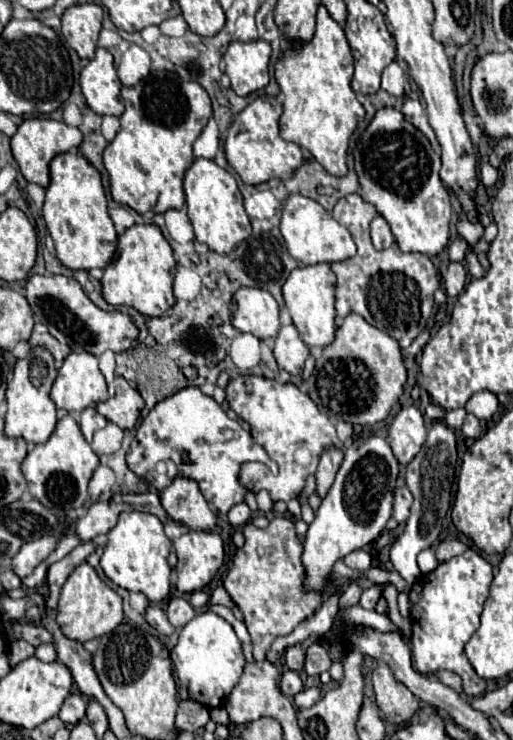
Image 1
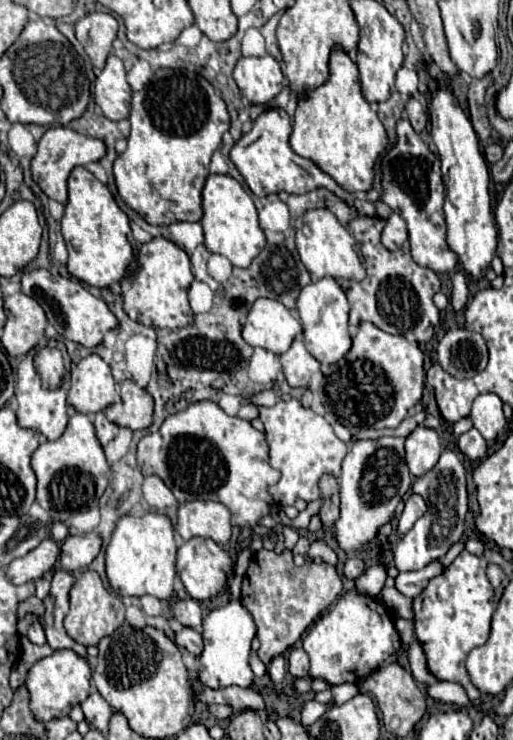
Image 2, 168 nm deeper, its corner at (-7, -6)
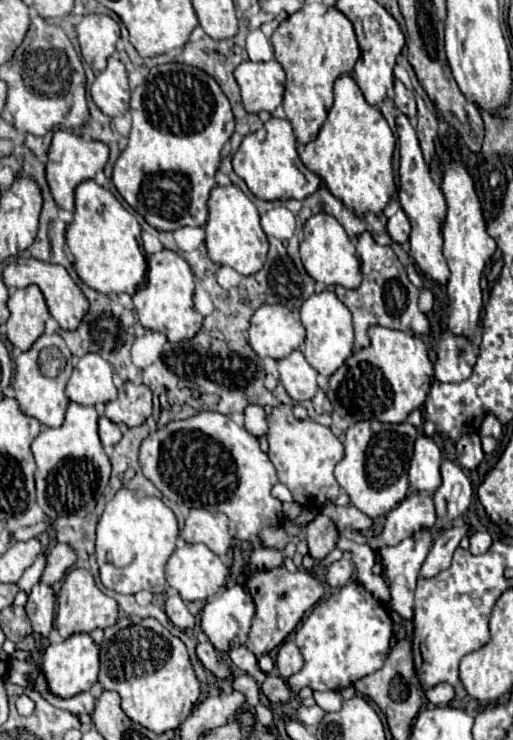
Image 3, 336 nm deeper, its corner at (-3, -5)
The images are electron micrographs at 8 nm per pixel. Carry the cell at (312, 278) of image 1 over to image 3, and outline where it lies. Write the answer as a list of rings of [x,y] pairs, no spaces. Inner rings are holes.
[[[324,289],[320,293],[314,293],[310,299],[302,303],[300,317],[302,317],[302,325],[306,327],[306,341],[302,343],[300,351],[320,375],[330,377],[352,355],[352,345],[354,345],[352,315],[348,307],[336,297],[334,291]]]

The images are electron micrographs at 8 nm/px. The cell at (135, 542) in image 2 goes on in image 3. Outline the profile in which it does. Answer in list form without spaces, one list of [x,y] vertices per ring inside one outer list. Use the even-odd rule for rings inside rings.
[[[120,489],[106,505],[96,529],[96,557],[102,585],[116,593],[162,593],[166,585],[164,567],[178,539],[178,523],[170,507],[156,497],[136,501],[134,493]]]

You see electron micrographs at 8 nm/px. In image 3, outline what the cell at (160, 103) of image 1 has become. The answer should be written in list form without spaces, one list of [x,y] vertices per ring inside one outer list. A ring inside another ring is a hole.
[[[166,63],[166,65],[158,65],[154,69],[150,69],[150,75],[146,77],[146,83],[142,83],[140,87],[136,87],[132,91],[132,99],[130,99],[130,113],[132,113],[132,131],[130,131],[130,137],[128,137],[128,147],[120,153],[116,165],[114,165],[114,185],[118,189],[118,193],[126,199],[126,203],[138,211],[154,229],[160,229],[160,231],[174,231],[178,227],[184,227],[184,225],[190,225],[190,227],[202,227],[208,219],[208,193],[210,189],[216,185],[216,169],[220,165],[220,149],[222,145],[230,139],[232,131],[234,131],[234,115],[232,115],[232,109],[230,109],[230,103],[226,99],[226,95],[222,93],[220,85],[208,75],[204,73],[202,69],[196,69],[196,67],[188,67],[188,65],[182,65],[182,63]]]

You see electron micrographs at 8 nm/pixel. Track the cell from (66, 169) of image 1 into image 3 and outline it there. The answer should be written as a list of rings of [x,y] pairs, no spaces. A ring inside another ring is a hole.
[[[92,179],[82,181],[74,191],[74,197],[76,197],[74,219],[66,229],[66,245],[74,255],[74,269],[76,269],[78,277],[94,291],[132,295],[144,283],[144,275],[146,275],[146,257],[140,251],[140,243],[138,243],[140,225],[138,225],[136,215],[124,209],[122,203],[108,189],[100,187]]]

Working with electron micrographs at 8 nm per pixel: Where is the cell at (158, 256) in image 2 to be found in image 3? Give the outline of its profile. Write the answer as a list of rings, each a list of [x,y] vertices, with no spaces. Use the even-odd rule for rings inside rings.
[[[170,249],[146,255],[146,261],[148,261],[146,283],[132,295],[138,321],[142,323],[144,329],[164,333],[170,341],[192,339],[202,327],[202,315],[194,309],[192,303],[194,275],[190,271],[190,265],[176,251]]]

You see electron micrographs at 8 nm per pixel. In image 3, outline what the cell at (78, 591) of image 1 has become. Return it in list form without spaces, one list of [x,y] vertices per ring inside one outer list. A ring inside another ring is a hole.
[[[72,569],[66,575],[62,589],[58,593],[58,615],[56,615],[54,625],[60,637],[68,639],[70,635],[76,635],[76,633],[90,633],[94,629],[106,629],[106,627],[112,627],[116,619],[118,619],[118,603],[96,587],[92,573],[88,569]]]

